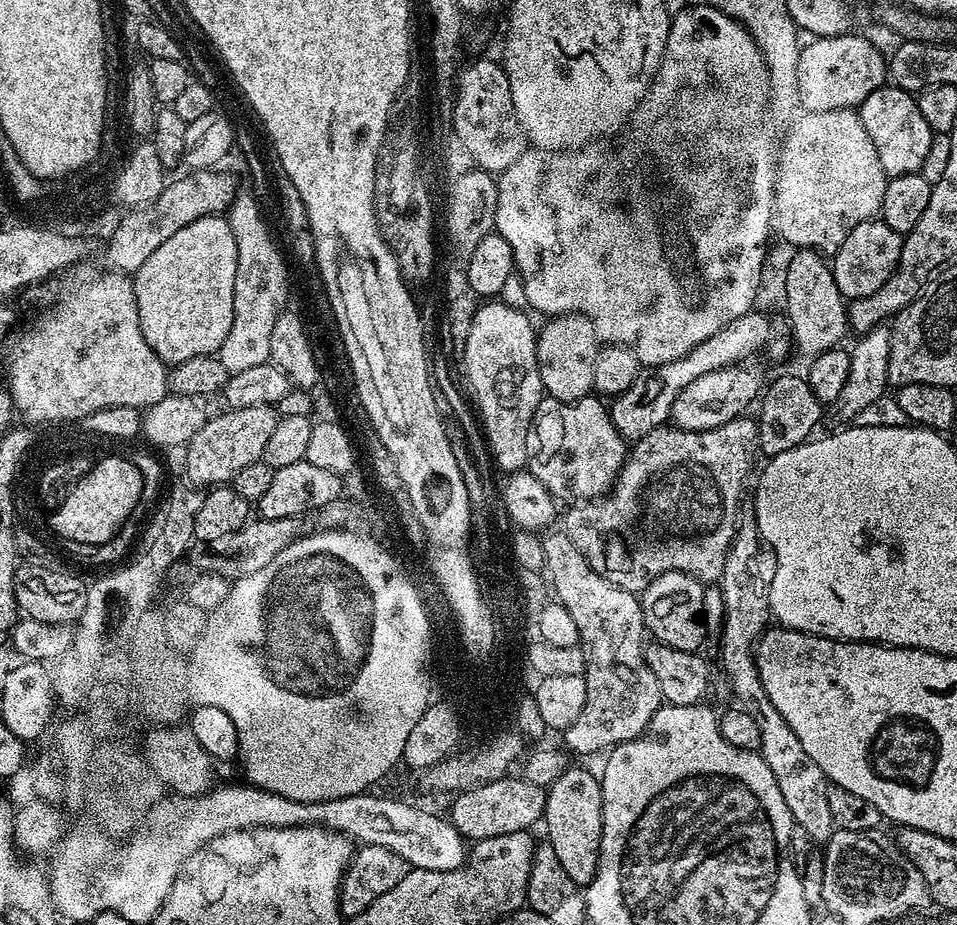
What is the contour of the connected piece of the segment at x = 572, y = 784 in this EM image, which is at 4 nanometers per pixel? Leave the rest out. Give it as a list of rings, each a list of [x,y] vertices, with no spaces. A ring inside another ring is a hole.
[[[565,767],[555,782],[548,785],[544,798],[543,827],[548,827],[546,842],[554,846],[554,855],[574,882],[586,886],[598,870],[602,842],[602,790],[600,780],[584,768]]]

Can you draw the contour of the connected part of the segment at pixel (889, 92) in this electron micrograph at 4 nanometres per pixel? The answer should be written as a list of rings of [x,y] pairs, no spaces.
[[[885,86],[874,90],[870,98],[863,100],[858,111],[862,126],[866,126],[866,134],[870,134],[870,142],[874,142],[874,150],[878,150],[882,170],[886,170],[889,178],[922,172],[933,132],[922,118],[917,97],[913,93],[895,86]]]

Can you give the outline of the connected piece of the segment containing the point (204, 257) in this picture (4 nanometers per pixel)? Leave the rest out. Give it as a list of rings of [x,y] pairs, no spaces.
[[[223,215],[207,216],[190,226],[182,226],[178,234],[166,238],[141,268],[134,273],[138,322],[142,326],[142,338],[158,354],[166,366],[186,362],[186,358],[198,358],[219,353],[226,334],[230,334],[230,322],[234,322],[234,274],[238,270],[238,246]]]

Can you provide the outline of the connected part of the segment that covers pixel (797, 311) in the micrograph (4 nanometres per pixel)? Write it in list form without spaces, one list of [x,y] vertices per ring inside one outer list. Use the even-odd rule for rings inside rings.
[[[796,250],[784,272],[784,304],[788,307],[786,319],[790,325],[795,351],[805,358],[822,354],[837,347],[844,335],[849,335],[848,309],[834,282],[829,261],[819,252]]]

